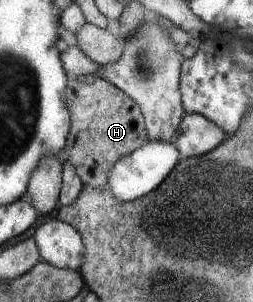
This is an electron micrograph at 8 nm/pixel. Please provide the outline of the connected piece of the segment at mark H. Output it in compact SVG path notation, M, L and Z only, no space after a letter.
M69 77L67 108L71 114L71 131L64 147L66 162L76 169L84 185L104 188L112 168L126 155L149 142L143 110L127 93L107 80L77 81Z

